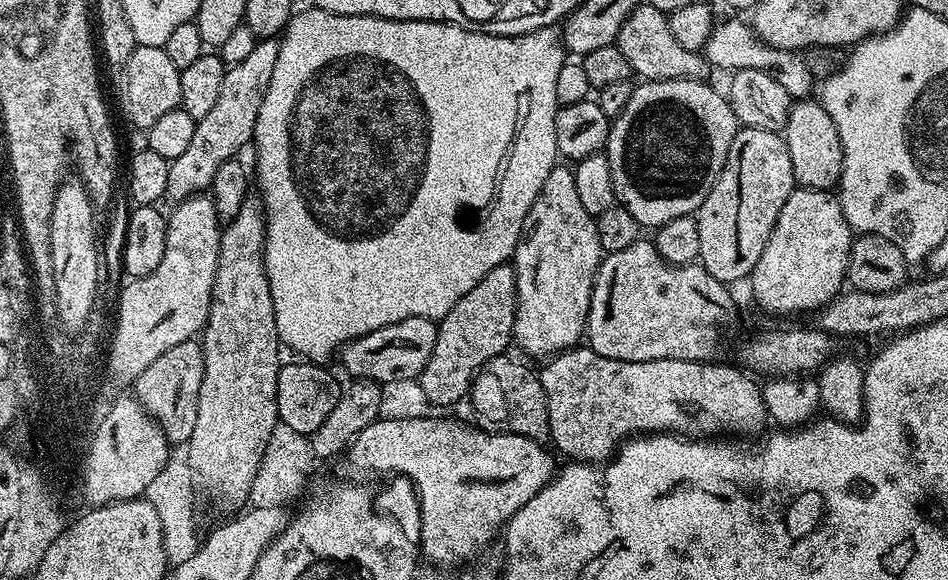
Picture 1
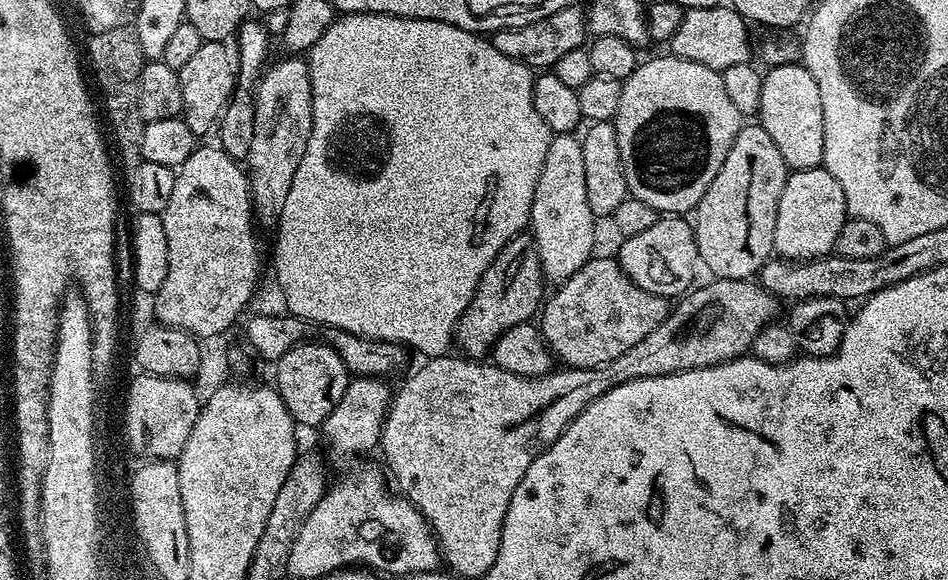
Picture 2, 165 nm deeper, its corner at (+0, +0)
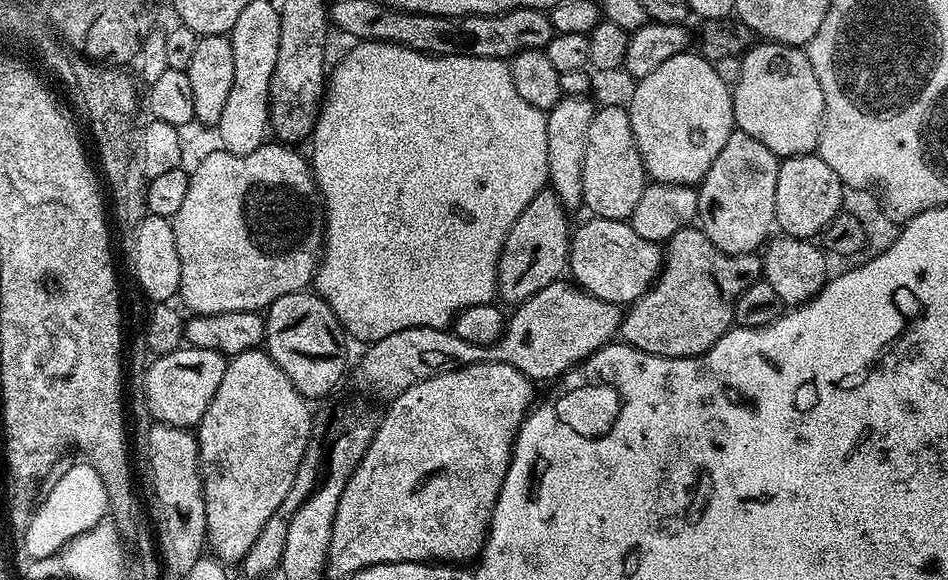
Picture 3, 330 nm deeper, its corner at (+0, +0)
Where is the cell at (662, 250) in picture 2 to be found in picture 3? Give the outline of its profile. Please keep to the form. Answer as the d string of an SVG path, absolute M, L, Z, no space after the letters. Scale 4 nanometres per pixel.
M588 218L588 221L580 229L573 231L570 236L568 250L567 271L572 272L571 279L577 288L583 288L594 298L602 298L606 302L617 306L627 306L642 298L649 286L660 275L660 265L664 262L664 254L661 245L634 234L634 230L623 220L611 220L610 218Z

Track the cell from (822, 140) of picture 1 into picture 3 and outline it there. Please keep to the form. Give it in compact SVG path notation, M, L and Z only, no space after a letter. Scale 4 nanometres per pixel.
M756 42L740 57L740 65L742 74L738 74L738 82L731 85L735 127L762 142L762 146L778 158L815 153L820 147L820 131L824 125L824 99L822 86L818 86L818 78L814 78L814 66L810 66L807 51L790 44Z

